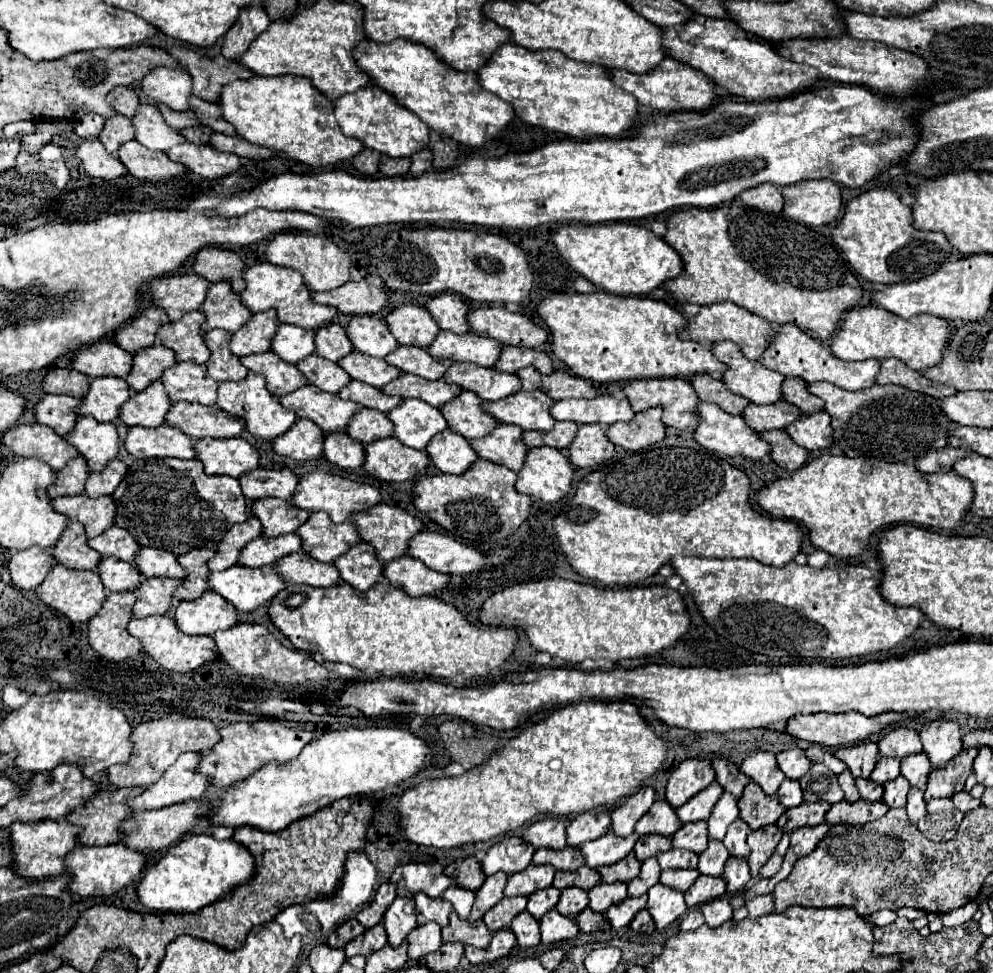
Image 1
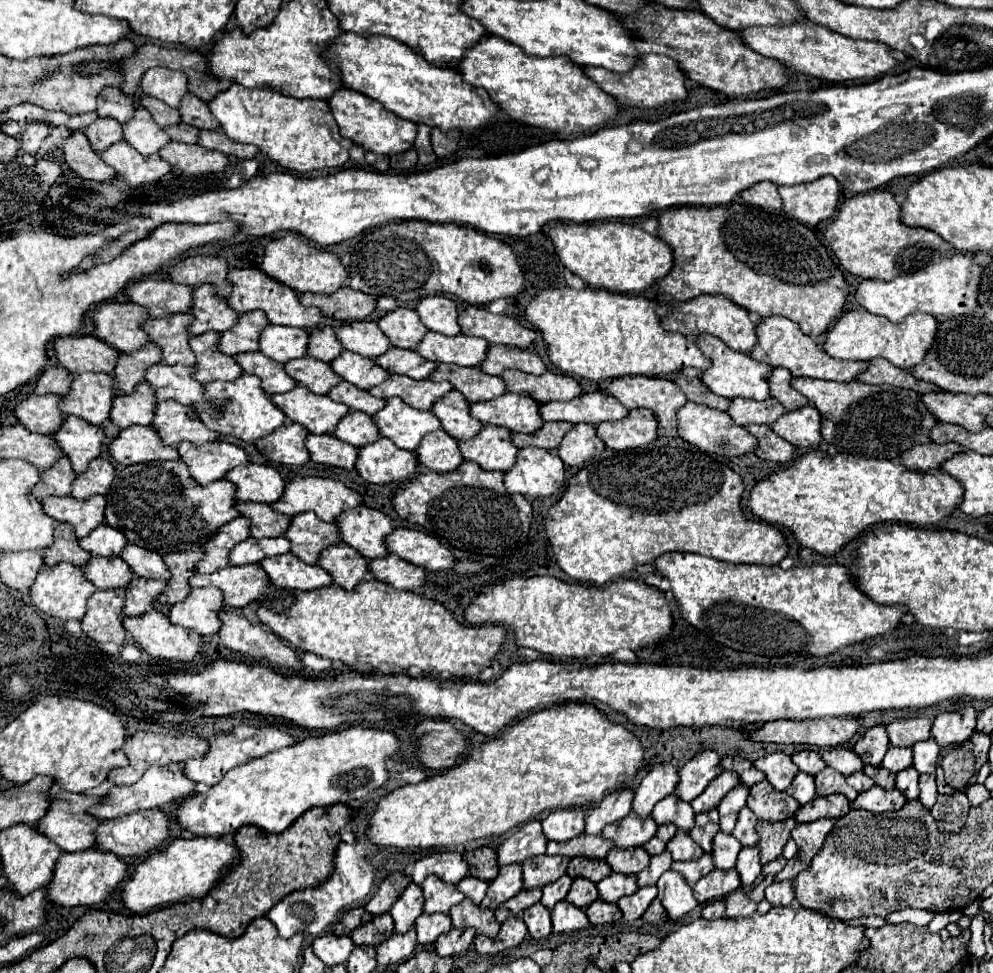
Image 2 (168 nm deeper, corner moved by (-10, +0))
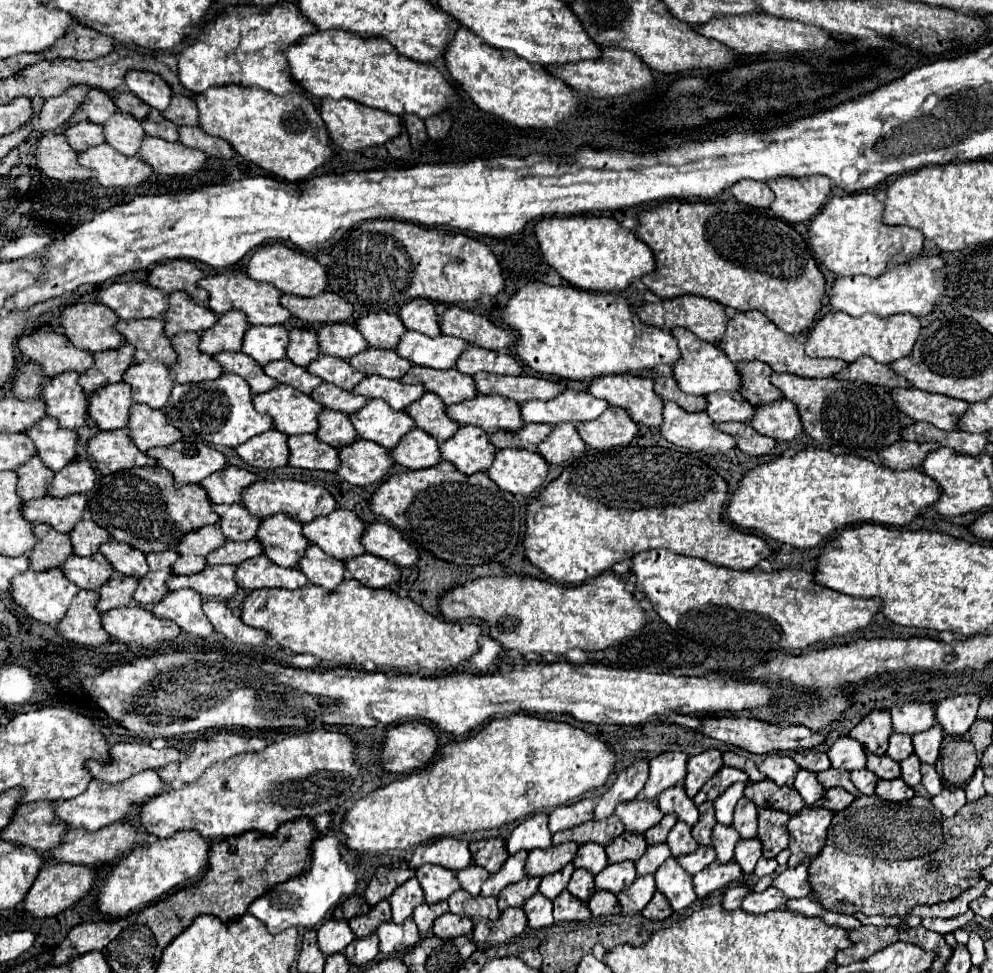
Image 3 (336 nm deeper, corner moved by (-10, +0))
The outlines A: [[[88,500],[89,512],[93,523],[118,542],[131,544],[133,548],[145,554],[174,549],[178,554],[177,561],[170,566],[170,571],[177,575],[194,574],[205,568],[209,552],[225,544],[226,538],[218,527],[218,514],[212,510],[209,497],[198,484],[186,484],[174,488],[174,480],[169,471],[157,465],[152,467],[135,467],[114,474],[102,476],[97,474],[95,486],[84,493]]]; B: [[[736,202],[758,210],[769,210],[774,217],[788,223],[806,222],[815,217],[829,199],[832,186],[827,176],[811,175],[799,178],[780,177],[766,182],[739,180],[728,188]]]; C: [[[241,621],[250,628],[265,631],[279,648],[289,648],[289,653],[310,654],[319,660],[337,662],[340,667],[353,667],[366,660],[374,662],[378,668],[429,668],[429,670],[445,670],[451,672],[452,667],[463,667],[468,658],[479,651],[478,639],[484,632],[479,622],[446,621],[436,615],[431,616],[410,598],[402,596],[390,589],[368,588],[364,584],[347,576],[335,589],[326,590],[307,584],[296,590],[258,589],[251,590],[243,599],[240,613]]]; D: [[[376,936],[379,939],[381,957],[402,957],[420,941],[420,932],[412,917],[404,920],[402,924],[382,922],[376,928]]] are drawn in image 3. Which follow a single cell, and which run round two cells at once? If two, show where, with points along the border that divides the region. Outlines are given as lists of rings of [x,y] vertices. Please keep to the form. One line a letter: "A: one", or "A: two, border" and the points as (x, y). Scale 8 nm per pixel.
A: two, border (217, 525), (207, 524), (188, 531), (174, 548)
B: two, border (766, 182), (773, 194), (769, 209)
C: one
D: one

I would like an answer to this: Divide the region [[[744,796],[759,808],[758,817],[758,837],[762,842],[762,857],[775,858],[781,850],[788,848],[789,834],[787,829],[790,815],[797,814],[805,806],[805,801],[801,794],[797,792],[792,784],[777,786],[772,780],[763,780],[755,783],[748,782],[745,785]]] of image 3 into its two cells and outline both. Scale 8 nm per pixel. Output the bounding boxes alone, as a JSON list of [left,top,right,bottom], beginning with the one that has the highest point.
[[744,780,805,814],[758,808,790,858]]

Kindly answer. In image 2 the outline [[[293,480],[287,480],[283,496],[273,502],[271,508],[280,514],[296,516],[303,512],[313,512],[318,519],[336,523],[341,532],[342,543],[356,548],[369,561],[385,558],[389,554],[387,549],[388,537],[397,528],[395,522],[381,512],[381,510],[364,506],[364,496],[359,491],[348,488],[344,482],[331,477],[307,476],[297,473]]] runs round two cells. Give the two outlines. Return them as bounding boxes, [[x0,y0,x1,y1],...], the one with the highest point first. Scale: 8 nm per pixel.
[[271,473,364,523],[336,505,397,561]]

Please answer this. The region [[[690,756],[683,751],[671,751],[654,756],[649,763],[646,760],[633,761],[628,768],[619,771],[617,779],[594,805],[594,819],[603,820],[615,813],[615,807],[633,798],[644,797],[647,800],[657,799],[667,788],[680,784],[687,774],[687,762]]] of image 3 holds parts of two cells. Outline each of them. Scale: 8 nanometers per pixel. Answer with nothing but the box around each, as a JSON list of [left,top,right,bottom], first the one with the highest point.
[[641,751,690,800],[594,760,649,820]]

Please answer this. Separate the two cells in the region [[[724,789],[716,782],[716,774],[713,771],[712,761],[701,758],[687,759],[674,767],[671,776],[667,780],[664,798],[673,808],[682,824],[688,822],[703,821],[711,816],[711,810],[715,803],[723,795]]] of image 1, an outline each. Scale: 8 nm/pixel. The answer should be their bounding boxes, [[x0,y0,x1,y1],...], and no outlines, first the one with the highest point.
[[664,758,716,808],[676,782,724,823]]

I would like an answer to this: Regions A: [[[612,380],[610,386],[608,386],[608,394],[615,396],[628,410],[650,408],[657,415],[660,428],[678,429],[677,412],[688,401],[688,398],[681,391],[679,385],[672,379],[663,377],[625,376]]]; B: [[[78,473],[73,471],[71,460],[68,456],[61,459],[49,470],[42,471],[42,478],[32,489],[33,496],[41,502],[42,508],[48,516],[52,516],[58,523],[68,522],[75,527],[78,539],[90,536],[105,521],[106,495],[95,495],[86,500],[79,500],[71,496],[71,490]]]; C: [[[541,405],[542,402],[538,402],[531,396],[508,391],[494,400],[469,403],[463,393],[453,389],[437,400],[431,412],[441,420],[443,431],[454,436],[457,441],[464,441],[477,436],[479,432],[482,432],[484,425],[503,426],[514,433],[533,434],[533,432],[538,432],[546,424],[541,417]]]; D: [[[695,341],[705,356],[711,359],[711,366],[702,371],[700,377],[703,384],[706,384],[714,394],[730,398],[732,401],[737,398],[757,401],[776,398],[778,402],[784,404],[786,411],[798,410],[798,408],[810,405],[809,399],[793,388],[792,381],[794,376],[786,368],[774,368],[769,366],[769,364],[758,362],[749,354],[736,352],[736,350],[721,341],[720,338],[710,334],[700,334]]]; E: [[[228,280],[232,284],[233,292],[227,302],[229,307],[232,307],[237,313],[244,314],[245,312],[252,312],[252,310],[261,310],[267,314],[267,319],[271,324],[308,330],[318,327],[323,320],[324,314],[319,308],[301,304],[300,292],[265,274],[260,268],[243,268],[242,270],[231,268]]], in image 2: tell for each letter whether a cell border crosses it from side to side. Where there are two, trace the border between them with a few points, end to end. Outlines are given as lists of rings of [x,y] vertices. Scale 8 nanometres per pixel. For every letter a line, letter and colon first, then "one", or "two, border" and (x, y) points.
A: one
B: two, border (70, 495), (48, 495), (40, 501)
C: two, border (471, 403), (470, 413), (484, 424)
D: two, border (774, 368), (768, 378), (769, 392), (772, 397)
E: one

